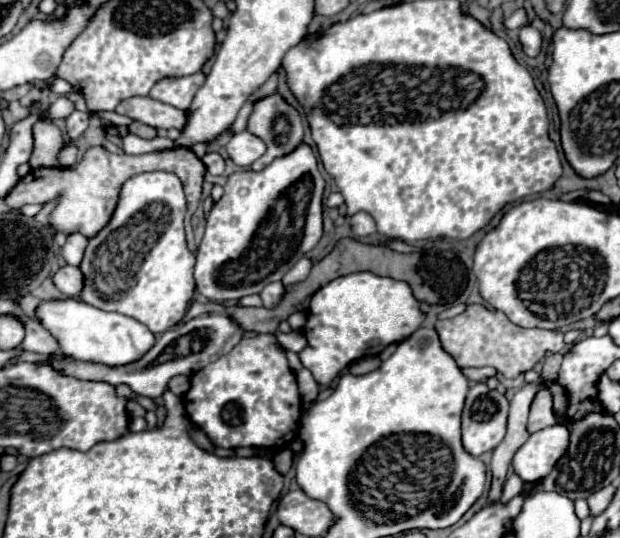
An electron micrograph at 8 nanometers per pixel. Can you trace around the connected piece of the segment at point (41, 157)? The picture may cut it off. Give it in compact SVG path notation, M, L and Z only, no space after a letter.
M37 120L33 124L33 154L31 154L31 168L57 168L57 152L63 148L61 130L49 120Z

